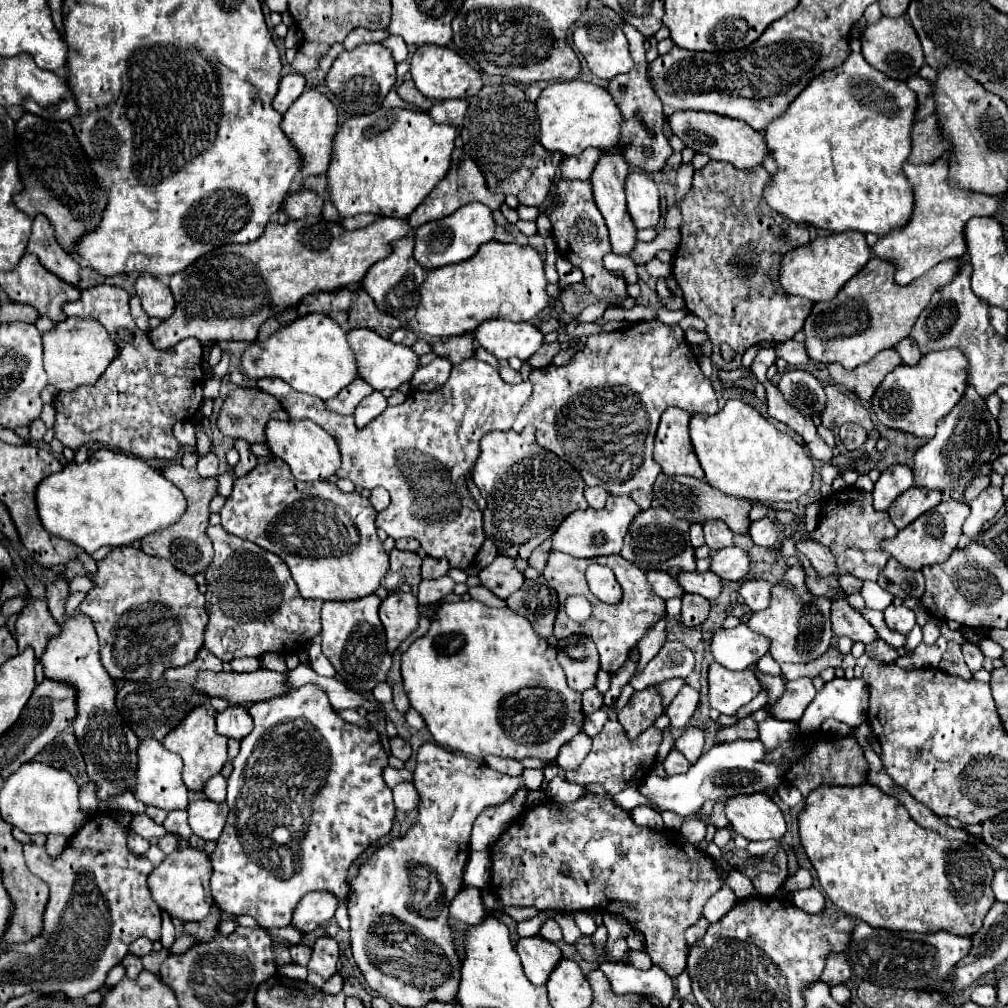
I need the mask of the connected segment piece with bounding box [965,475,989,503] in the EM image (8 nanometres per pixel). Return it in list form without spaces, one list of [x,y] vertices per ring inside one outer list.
[[[977,475],[977,477],[969,483],[969,487],[965,489],[965,503],[971,503],[987,485],[989,485],[989,477],[987,477],[987,475]]]

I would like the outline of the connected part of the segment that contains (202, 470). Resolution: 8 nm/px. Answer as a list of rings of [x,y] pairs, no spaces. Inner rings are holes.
[[[213,453],[203,455],[203,457],[199,459],[199,463],[197,463],[197,471],[199,471],[199,475],[203,475],[205,479],[217,477],[217,467],[219,467],[219,461],[217,461],[217,457],[215,457]]]

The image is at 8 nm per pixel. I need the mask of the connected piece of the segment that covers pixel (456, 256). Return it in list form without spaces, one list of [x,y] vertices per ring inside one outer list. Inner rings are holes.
[[[469,203],[459,207],[453,215],[447,215],[443,219],[425,223],[415,231],[415,259],[425,267],[425,269],[435,269],[441,265],[449,263],[459,263],[469,257],[473,257],[479,249],[481,243],[493,241],[495,237],[495,217],[489,207],[483,203]]]

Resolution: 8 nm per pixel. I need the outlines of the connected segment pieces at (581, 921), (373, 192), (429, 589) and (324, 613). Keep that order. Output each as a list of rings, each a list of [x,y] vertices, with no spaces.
[[[577,911],[577,913],[573,913],[573,917],[575,917],[575,923],[577,923],[577,927],[581,929],[583,935],[593,935],[593,933],[595,933],[597,923],[595,923],[595,919],[593,919],[589,913]]]
[[[379,109],[363,117],[347,119],[333,139],[333,153],[327,169],[327,191],[339,215],[353,217],[359,213],[375,213],[381,217],[407,219],[447,173],[455,137],[455,127],[437,125],[429,115],[407,109]]]
[[[439,577],[439,579],[433,579],[433,581],[421,581],[419,583],[419,605],[431,605],[431,603],[437,603],[439,599],[443,599],[445,595],[453,593],[453,587],[455,587],[455,581],[451,577]]]
[[[373,593],[357,601],[325,601],[321,609],[323,655],[331,661],[339,677],[349,687],[359,691],[371,691],[377,683],[385,681],[385,675],[391,667],[391,655],[385,649],[385,631],[377,615],[379,605],[381,599]]]

